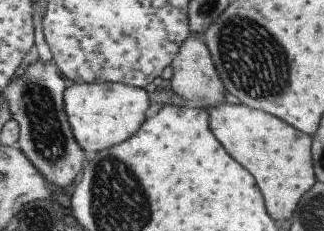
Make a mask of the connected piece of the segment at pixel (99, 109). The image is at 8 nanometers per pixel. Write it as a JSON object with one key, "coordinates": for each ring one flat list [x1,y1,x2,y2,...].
{"coordinates":[[103,82,92,84,74,84,63,92,64,112,69,124,73,139,88,156,97,152,122,144,131,137,138,127,145,121,144,112,148,108,149,99,142,88,136,88,119,82]]}

